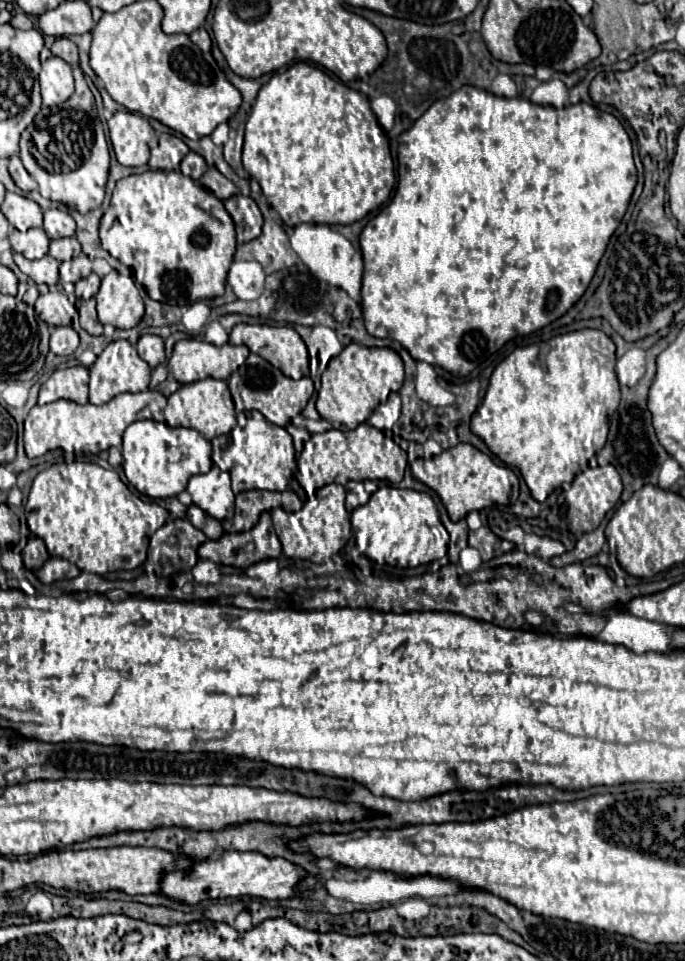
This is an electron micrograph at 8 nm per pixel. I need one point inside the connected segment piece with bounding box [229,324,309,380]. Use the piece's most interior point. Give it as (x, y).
(281, 345)

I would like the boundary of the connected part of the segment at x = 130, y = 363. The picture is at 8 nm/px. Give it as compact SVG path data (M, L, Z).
M115 340L107 344L107 348L97 356L95 364L89 368L89 372L91 372L91 380L89 380L91 404L105 404L123 392L143 392L147 390L149 378L151 378L149 364L139 358L137 350L127 340Z

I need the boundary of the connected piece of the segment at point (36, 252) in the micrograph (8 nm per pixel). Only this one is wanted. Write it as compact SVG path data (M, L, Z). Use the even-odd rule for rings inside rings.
M29 228L27 232L13 230L9 234L9 242L13 246L13 252L19 252L29 260L43 258L49 250L49 238L43 228Z

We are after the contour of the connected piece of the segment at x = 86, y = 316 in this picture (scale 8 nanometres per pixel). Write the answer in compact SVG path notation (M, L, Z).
M79 308L79 316L81 316L81 328L87 330L93 336L103 334L103 324L97 320L95 308Z

